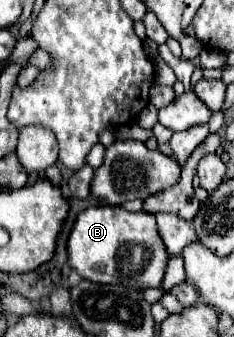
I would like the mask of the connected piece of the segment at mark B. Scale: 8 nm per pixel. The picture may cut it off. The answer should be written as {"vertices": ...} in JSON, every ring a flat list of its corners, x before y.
{"vertices":[[89,207,79,213,69,239,67,239,67,263,83,279,101,285,123,285,123,289,147,289,159,287,167,267,169,255,157,233,155,217,139,211,129,213,121,207]]}

